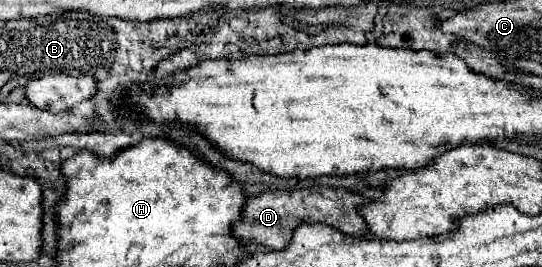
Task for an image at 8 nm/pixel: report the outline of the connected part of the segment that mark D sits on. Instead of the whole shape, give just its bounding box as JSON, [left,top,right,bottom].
[234,187,370,249]

